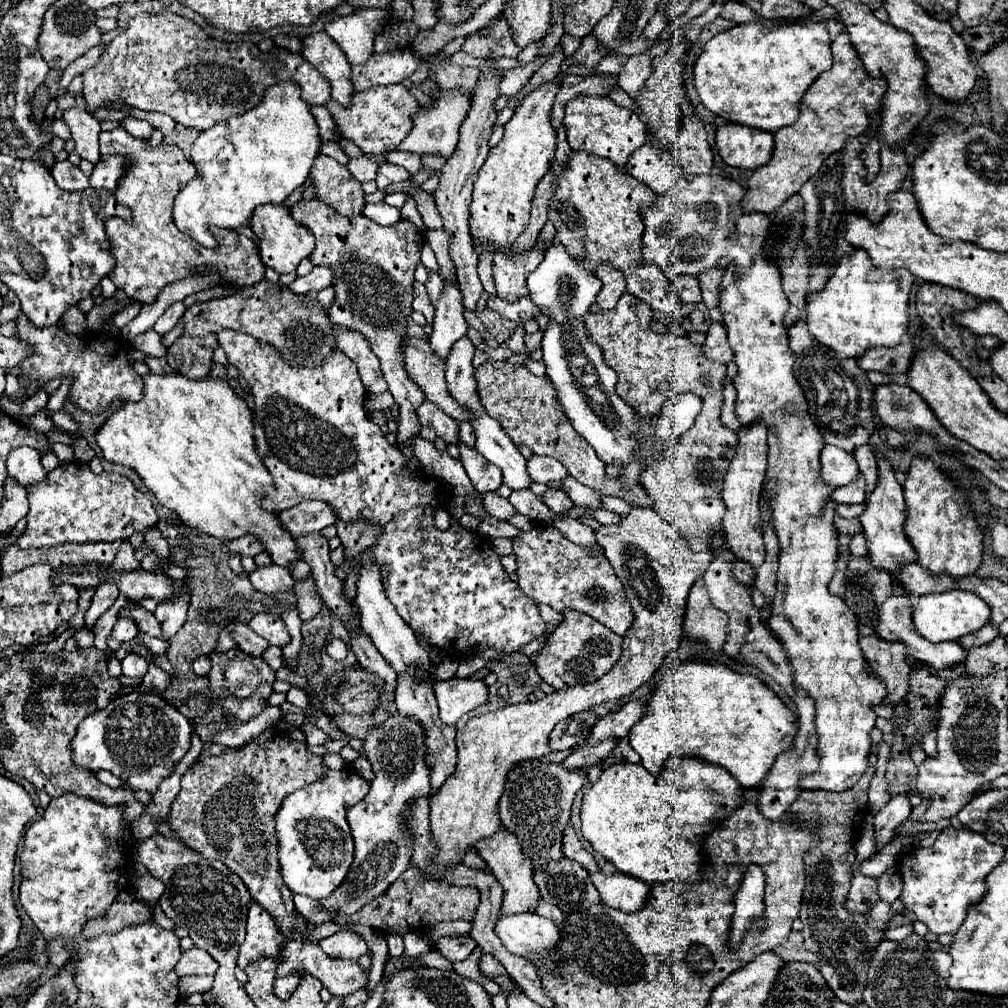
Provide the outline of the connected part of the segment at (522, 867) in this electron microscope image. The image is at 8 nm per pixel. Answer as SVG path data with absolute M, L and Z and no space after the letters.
M500 828L494 836L482 838L474 848L476 848L478 856L486 862L486 866L492 870L492 874L496 876L496 880L504 888L502 912L506 912L506 914L532 912L532 908L536 906L536 902L540 898L540 892L538 892L534 880L532 880L530 858L526 854L522 854L522 846L518 844L518 838L514 834L510 834L506 828Z

